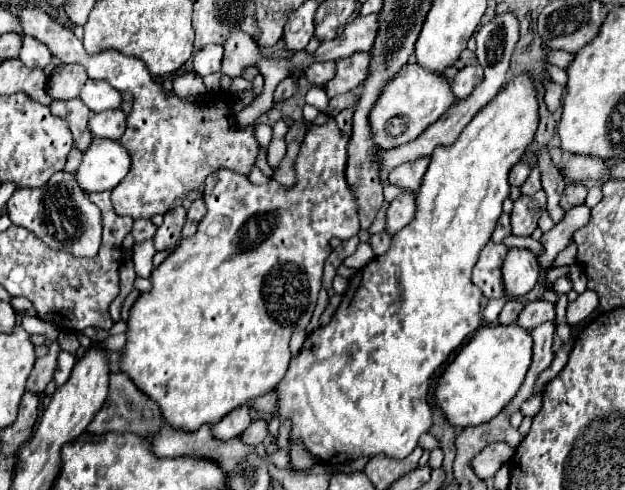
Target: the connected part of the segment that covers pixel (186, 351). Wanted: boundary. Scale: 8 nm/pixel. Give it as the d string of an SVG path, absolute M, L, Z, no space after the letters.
M329 118L327 124L323 124L323 126L311 126L303 144L301 144L299 156L295 160L297 186L293 186L293 188L285 188L285 186L277 184L275 180L257 186L257 184L251 184L245 176L241 176L233 170L217 170L217 172L213 172L213 176L207 178L205 192L203 192L203 200L207 204L207 216L201 220L199 230L193 236L179 240L177 248L163 260L163 264L159 264L151 272L151 278L149 278L151 290L143 292L137 298L137 302L131 306L129 320L127 320L127 332L125 332L127 344L125 344L125 350L121 352L121 358L119 358L121 370L133 380L135 386L139 386L139 390L143 394L147 394L153 402L159 404L163 420L169 426L173 426L177 430L185 430L185 432L195 432L203 424L213 426L225 414L235 410L237 406L243 406L249 400L271 392L277 386L277 382L285 376L289 360L291 360L291 350L289 350L291 334L297 328L305 328L309 324L313 310L317 306L317 294L319 294L319 288L321 288L323 264L325 264L325 258L331 252L329 240L333 236L337 236L339 240L347 240L349 236L355 236L359 232L357 202L353 202L353 194L351 194L349 186L345 186L345 176L343 176L345 174L347 142L349 142L349 134L339 130L339 126L333 118Z

